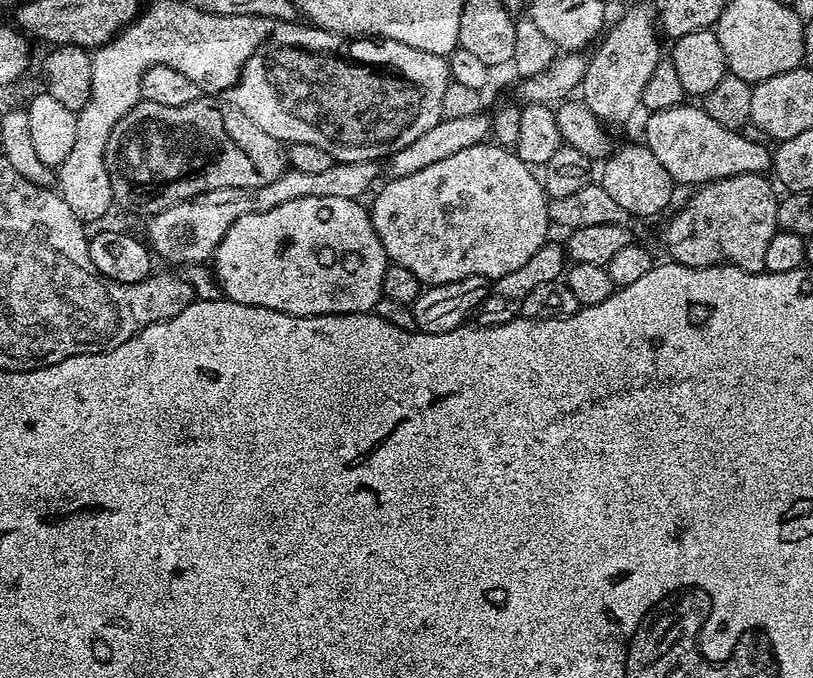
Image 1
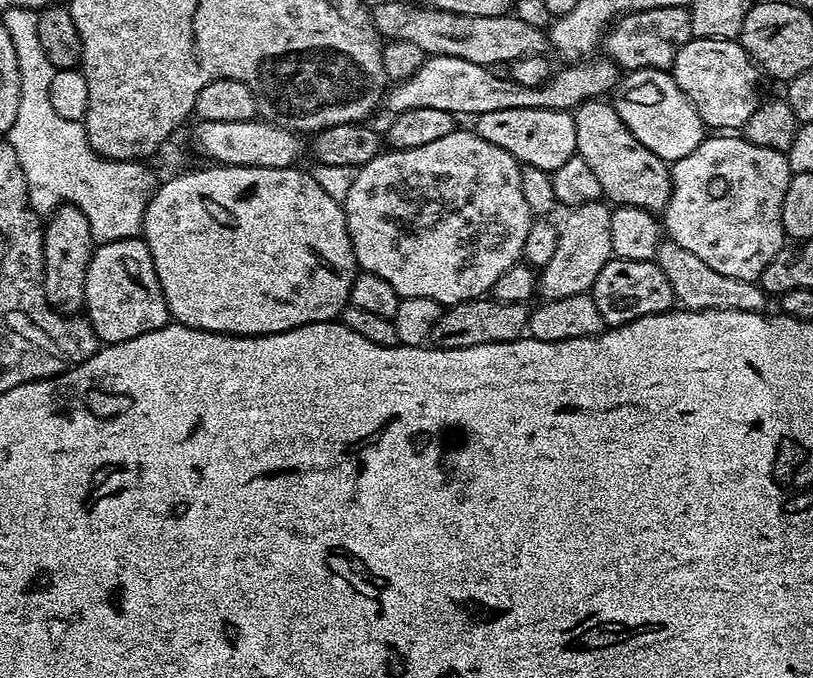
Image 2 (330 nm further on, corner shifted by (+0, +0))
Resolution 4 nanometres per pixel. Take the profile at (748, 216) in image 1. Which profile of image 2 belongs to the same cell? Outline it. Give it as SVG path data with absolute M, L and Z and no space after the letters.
M708 134L705 135L701 144L694 146L694 150L690 150L690 154L686 154L686 158L671 161L670 171L672 174L672 193L662 213L662 228L667 239L671 243L682 246L682 250L690 250L690 254L697 256L701 262L706 262L706 266L718 270L718 274L726 274L726 278L759 281L762 270L766 270L766 266L772 261L774 254L778 254L778 250L785 247L786 244L784 227L782 226L782 202L786 198L786 186L793 178L787 155L778 150L770 150L766 146L754 146L740 134Z

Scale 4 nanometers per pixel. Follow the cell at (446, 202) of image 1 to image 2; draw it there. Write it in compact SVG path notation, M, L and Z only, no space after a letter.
M457 130L446 134L446 138L437 138L426 146L418 146L414 150L384 150L370 162L355 169L356 177L350 185L350 194L342 202L346 226L350 234L352 249L356 255L357 265L370 274L378 274L385 282L390 282L400 297L434 298L442 306L461 304L467 300L478 300L487 297L492 291L494 282L510 270L524 255L526 234L530 230L534 215L526 204L525 195L522 194L521 165L506 150L494 146L494 142L486 142L486 138L476 135L475 131Z

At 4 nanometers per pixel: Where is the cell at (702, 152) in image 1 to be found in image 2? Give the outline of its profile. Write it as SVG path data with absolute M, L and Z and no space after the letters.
M643 68L633 72L624 72L611 93L610 103L618 110L618 118L626 122L630 134L646 146L658 158L669 162L686 158L694 146L698 146L706 135L706 125L698 110L686 98L678 86L671 71L662 68Z

